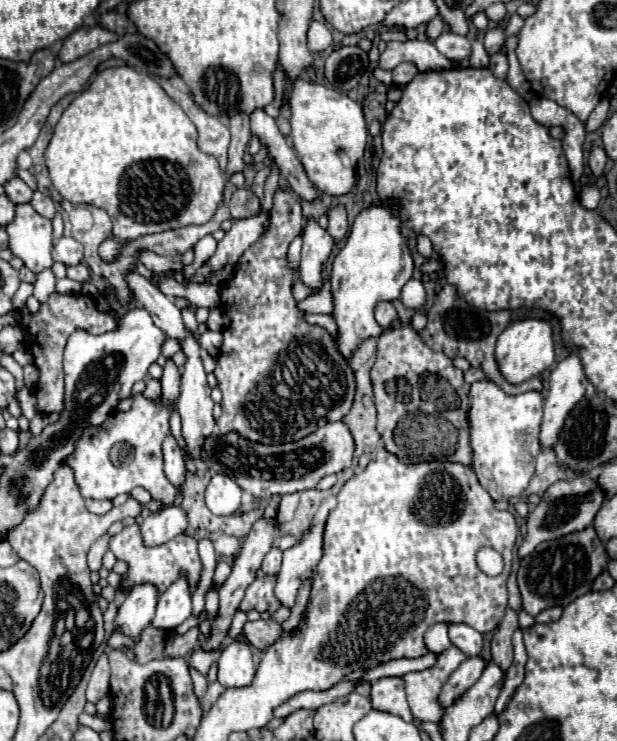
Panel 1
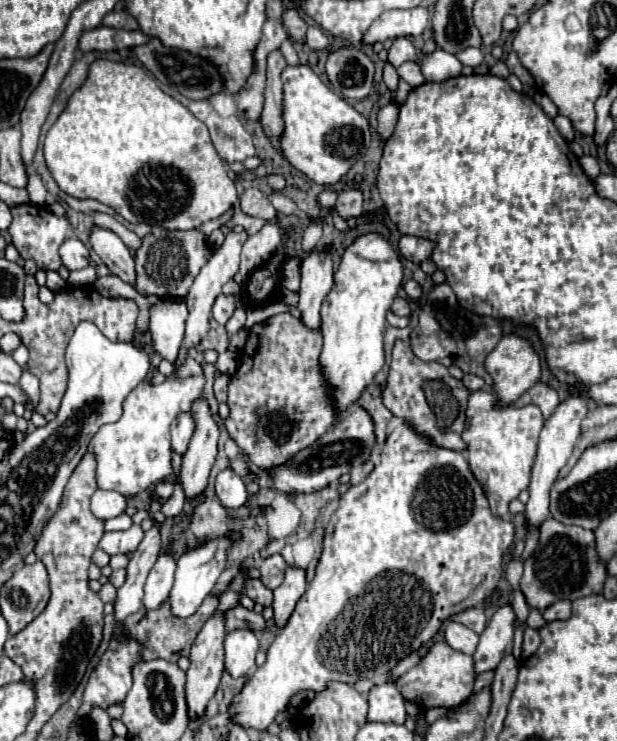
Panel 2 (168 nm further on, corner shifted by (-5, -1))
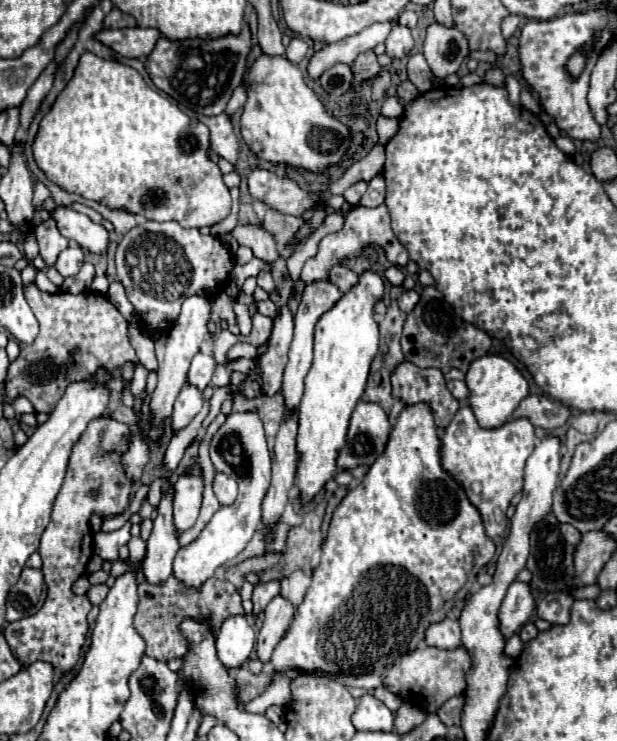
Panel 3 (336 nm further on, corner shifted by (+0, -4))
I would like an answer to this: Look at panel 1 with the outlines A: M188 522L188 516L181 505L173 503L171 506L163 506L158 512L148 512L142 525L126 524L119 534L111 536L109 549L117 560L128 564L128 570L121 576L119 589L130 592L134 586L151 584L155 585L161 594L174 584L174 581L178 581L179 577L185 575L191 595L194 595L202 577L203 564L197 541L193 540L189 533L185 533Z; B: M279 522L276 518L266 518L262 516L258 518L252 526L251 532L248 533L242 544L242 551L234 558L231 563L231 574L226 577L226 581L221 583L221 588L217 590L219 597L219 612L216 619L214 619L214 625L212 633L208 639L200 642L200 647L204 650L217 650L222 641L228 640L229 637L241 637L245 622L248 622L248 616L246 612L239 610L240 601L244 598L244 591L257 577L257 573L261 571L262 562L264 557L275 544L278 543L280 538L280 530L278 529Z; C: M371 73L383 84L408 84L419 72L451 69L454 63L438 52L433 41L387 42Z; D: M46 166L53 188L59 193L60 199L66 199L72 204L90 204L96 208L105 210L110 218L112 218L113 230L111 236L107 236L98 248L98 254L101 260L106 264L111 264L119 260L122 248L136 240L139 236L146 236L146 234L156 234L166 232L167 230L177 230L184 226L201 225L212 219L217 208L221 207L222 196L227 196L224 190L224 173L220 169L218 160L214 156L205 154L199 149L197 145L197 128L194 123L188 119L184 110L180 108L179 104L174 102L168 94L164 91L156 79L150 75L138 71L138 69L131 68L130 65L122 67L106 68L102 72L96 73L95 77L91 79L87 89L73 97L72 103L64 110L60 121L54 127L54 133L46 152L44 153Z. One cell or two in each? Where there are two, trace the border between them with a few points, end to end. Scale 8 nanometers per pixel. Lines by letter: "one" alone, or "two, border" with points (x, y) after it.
A: two, border (140, 525), (141, 538), (148, 545), (163, 543), (175, 535), (184, 533)
B: two, border (238, 609), (231, 617), (227, 628), (226, 633), (229, 636)
C: two, border (377, 66), (384, 70), (389, 70), (402, 61), (411, 61), (419, 71)
D: one

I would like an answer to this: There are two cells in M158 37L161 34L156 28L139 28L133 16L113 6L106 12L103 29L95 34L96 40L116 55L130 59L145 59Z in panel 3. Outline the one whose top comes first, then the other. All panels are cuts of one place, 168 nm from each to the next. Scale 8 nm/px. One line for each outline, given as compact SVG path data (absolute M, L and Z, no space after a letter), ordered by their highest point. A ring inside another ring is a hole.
M111 7L108 12L106 12L103 29L121 29L121 28L130 28L136 27L136 19L130 14L125 14L121 12L118 7Z
M121 28L101 29L95 34L96 40L111 48L116 55L130 59L140 59L148 56L154 48L160 32L156 28Z

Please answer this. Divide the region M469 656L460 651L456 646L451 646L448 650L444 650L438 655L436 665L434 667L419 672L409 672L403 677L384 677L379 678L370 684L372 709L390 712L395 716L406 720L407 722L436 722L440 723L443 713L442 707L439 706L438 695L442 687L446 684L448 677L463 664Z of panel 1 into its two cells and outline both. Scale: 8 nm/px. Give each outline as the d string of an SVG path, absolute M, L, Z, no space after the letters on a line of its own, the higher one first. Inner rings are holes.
M451 646L438 655L434 667L403 676L408 705L416 721L440 723L443 713L438 695L448 677L463 664L469 656L456 646Z
M403 677L379 678L370 684L372 709L390 712L407 722L416 721L408 705Z

